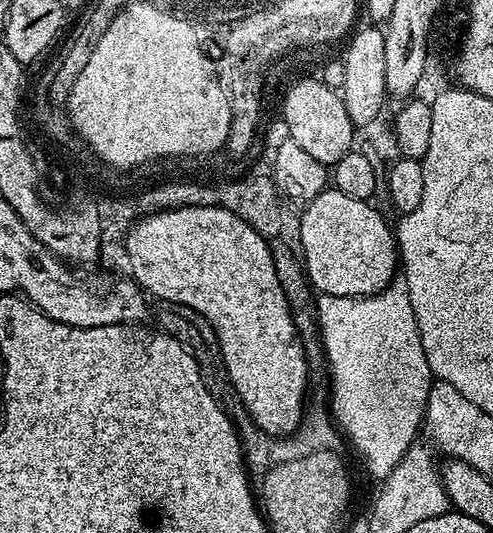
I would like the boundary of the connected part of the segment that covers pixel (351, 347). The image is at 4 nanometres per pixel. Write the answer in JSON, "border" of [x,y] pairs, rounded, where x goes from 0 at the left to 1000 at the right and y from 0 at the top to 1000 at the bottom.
{"border":[[[799,522],[785,540],[757,555],[653,555],[641,557],[643,608],[651,614],[651,640],[659,651],[659,672],[667,677],[671,700],[671,780],[686,805],[700,809],[708,833],[732,854],[740,878],[763,897],[779,897],[797,876],[826,852],[826,844],[848,824],[862,784],[862,764],[870,734],[882,711],[874,687],[866,687],[866,664],[858,664],[858,642],[850,634],[850,612],[842,604],[842,582],[834,582],[834,559],[826,552],[826,529],[819,522]]]}

